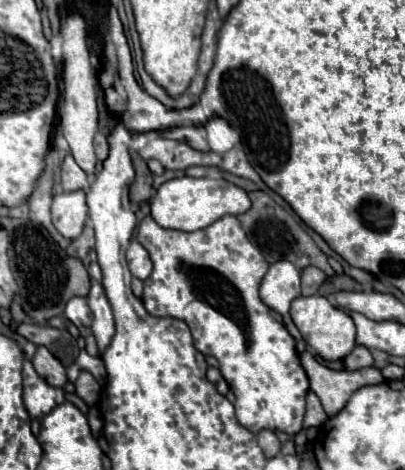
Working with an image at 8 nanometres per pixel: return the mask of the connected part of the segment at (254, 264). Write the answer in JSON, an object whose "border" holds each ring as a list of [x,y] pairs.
{"border":[[[146,216],[136,234],[138,242],[148,250],[154,264],[150,278],[144,282],[144,306],[152,316],[172,316],[184,320],[194,336],[194,346],[204,356],[214,356],[220,364],[220,372],[232,388],[236,402],[238,422],[256,434],[256,430],[282,430],[286,434],[298,434],[302,430],[304,418],[304,398],[308,394],[310,382],[300,364],[296,352],[296,340],[286,330],[282,322],[270,316],[270,310],[258,298],[258,286],[268,270],[264,256],[250,244],[246,232],[242,230],[236,216],[224,216],[212,226],[196,232],[180,232],[172,228],[162,228],[152,216]]]}

